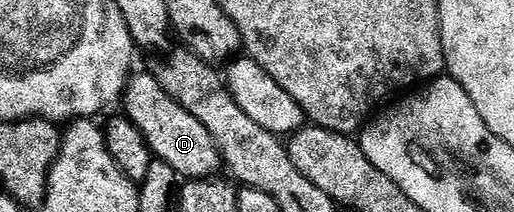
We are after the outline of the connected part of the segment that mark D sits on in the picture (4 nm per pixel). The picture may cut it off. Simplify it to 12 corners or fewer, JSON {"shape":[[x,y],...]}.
{"shape":[[153,74],[129,77],[125,115],[182,178],[220,168],[212,134]]}

